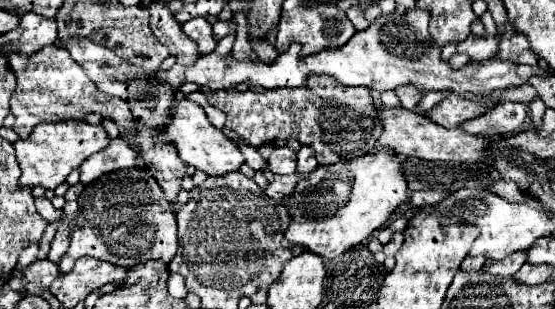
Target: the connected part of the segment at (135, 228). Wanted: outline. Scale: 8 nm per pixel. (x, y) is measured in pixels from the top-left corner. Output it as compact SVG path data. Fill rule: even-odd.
M139 171L135 179L119 179L115 175L105 175L95 183L89 183L77 199L79 213L75 219L71 247L59 261L59 271L69 273L75 261L83 255L103 259L121 267L135 267L149 259L163 259L163 263L171 263L177 253L177 221L163 197L163 191L151 175ZM115 197L151 197L153 203L143 205L125 205L113 201Z

